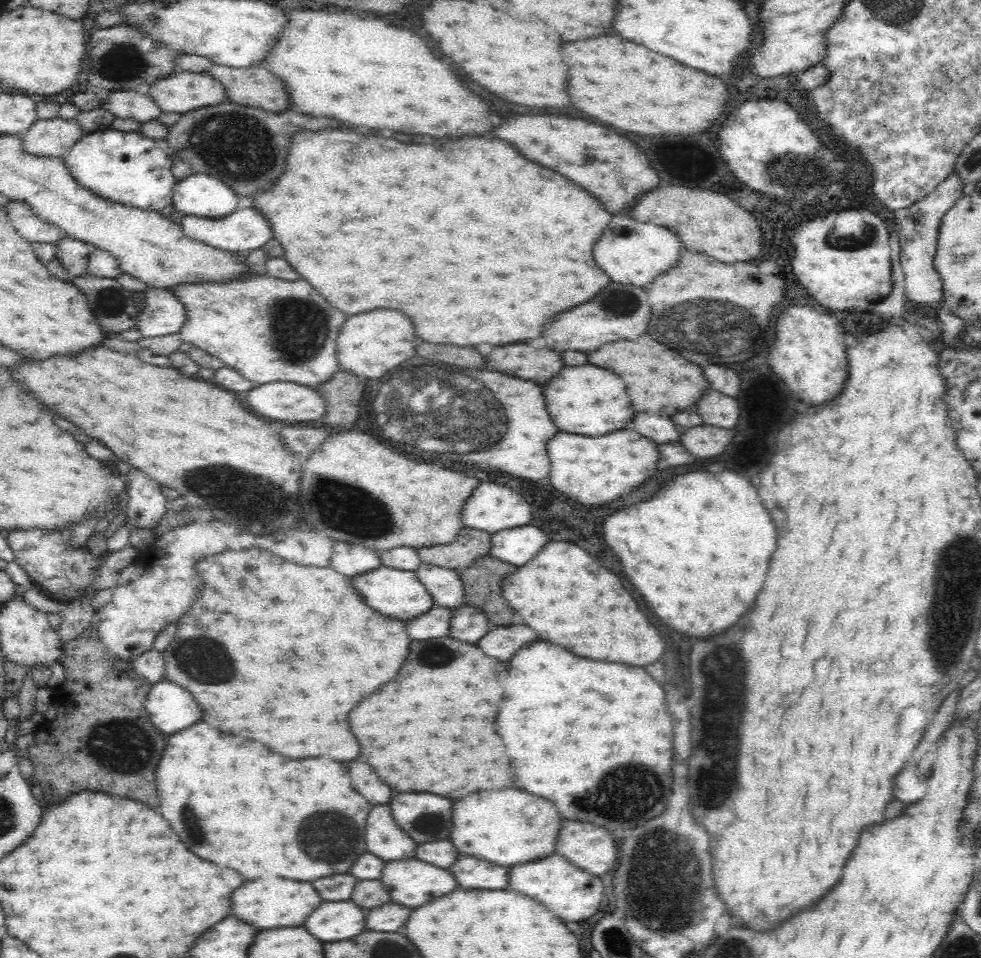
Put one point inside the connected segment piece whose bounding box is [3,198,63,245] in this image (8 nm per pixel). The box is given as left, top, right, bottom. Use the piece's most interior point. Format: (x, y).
(20, 215)

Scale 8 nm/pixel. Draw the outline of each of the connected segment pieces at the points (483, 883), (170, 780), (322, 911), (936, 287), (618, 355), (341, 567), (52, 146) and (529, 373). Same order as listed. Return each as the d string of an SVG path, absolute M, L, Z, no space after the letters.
M464 856L456 862L452 862L448 866L448 870L454 874L454 878L456 878L456 882L460 884L462 890L504 890L506 884L508 884L508 867L492 866L490 862L470 858L470 856Z
M196 722L194 726L168 738L154 776L160 798L160 814L164 820L168 820L178 840L192 848L192 852L202 860L232 868L246 880L260 878L258 866L260 860L264 862L266 858L264 848L268 842L274 842L276 846L278 842L286 840L284 848L288 846L288 852L292 852L290 846L296 846L298 830L308 816L338 808L338 812L350 816L350 820L356 822L358 830L364 832L366 816L370 812L370 804L352 790L348 770L332 758L290 760L278 758L278 754L258 754L258 750L242 750L242 746L238 746L230 734L226 736L224 732L212 730L206 722Z
M322 902L314 910L304 928L322 942L338 942L354 938L364 930L364 912L352 902Z
M950 173L944 182L941 182L926 198L920 202L915 202L912 206L901 210L892 210L891 214L899 227L899 246L901 248L899 259L905 276L904 296L906 302L925 308L935 313L940 308L943 288L942 281L938 273L934 270L933 260L936 252L936 236L938 236L938 226L940 218L946 211L954 206L954 203L961 197L962 181L954 173Z
M642 334L638 340L618 340L614 344L600 346L588 354L588 362L594 366L610 368L626 382L626 392L632 398L634 412L652 408L660 416L672 416L684 412L698 402L702 392L708 388L708 382L702 376L702 370L686 362L680 354L668 350L666 346L652 340L648 334Z
M334 542L333 546L332 568L349 578L362 572L370 572L381 565L377 552L362 548L362 545Z
M36 120L22 135L22 151L37 157L64 157L84 130L75 120Z
M528 344L498 346L486 356L486 364L492 366L494 371L540 384L548 382L564 368L558 352L548 348L536 350Z

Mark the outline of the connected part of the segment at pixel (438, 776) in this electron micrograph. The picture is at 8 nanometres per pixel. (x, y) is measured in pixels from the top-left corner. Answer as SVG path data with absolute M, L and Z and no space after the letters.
M448 635L430 640L411 640L408 658L402 664L398 676L380 686L378 692L360 700L348 716L350 730L362 746L358 760L368 762L378 778L386 782L394 794L422 790L442 794L442 798L458 800L462 798L460 794L466 796L478 790L510 788L510 760L506 756L504 742L494 734L494 718L504 696L506 676L506 668L494 658L488 658L474 644Z

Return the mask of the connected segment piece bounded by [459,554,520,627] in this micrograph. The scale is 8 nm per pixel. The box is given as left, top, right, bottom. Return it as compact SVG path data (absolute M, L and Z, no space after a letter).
M486 554L486 556L476 558L466 569L459 571L460 582L464 591L464 604L472 605L482 611L486 615L486 619L489 620L491 627L512 626L518 624L518 620L520 620L520 618L516 618L514 610L510 608L500 590L502 578L516 570L518 570L517 566L502 562L496 557Z

